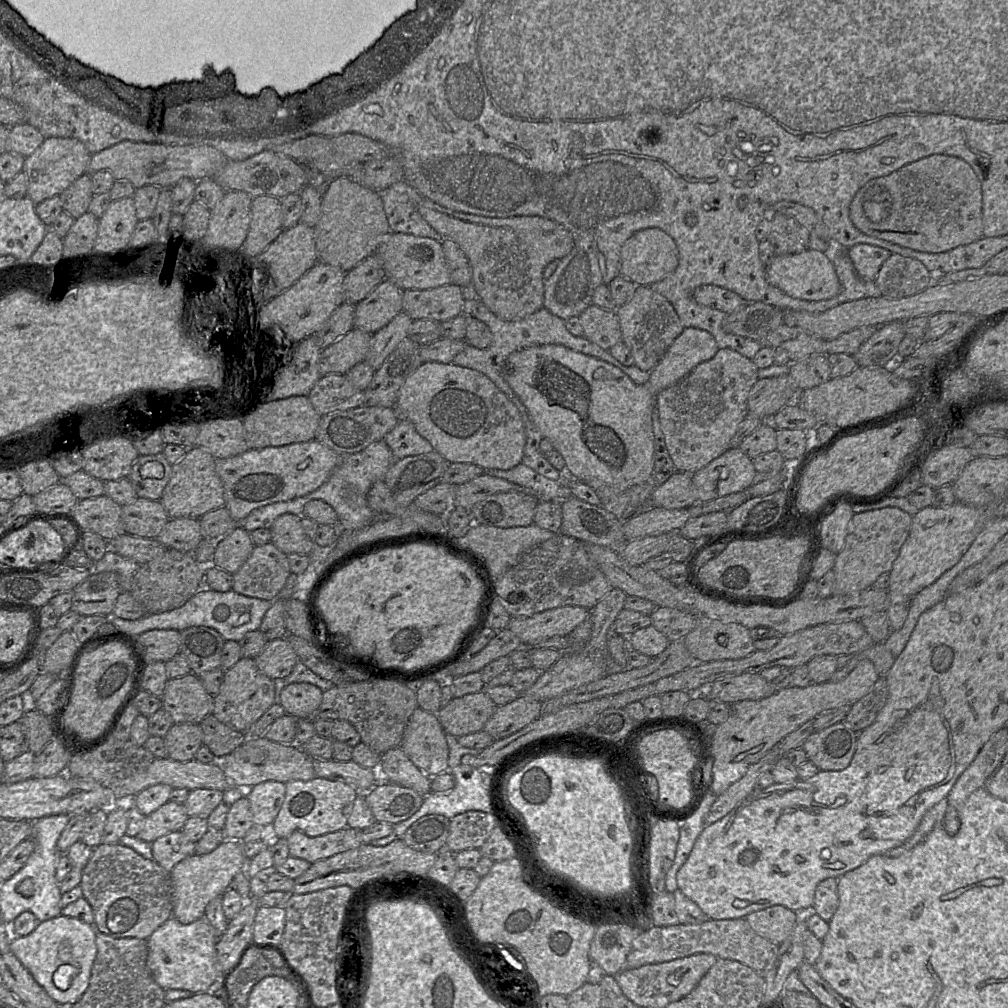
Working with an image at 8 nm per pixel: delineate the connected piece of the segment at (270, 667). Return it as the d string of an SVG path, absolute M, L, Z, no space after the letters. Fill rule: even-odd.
M286 638L269 641L255 658L258 669L272 680L287 677L299 661Z

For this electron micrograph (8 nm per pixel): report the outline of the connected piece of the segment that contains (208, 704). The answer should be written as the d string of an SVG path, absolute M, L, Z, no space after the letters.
M192 672L168 679L161 702L174 724L200 724L212 714L214 708L214 696L207 692L199 676Z

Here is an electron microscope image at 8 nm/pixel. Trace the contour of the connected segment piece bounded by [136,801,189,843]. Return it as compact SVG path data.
M168 801L145 817L143 827L136 837L152 843L161 836L182 830L188 818L183 804Z

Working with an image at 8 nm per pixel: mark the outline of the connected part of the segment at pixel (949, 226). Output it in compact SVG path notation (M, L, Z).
M943 154L930 155L867 182L851 202L850 219L859 231L870 237L919 252L947 252L983 238L981 183L964 160Z

